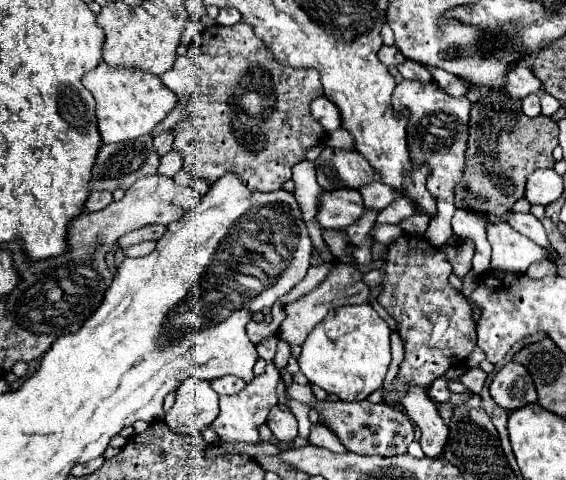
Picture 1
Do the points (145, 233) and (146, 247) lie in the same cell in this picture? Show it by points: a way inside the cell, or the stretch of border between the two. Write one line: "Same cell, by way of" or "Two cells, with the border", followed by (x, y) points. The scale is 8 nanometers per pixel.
Two cells, with the border (123, 249), (128, 248), (129, 246), (140, 244), (141, 242), (156, 241)

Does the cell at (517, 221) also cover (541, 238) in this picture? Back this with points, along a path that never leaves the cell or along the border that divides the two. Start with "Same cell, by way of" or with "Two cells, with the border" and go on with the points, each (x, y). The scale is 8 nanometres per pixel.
Same cell, by way of (531, 221)

